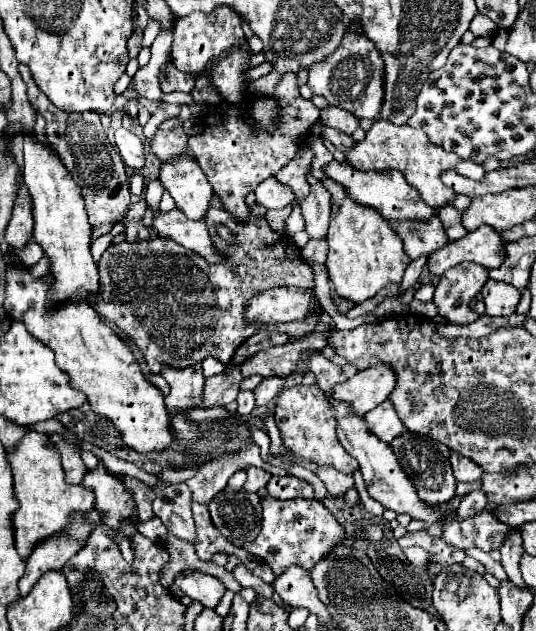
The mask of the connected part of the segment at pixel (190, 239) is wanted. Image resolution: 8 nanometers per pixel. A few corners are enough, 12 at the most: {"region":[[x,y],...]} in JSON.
{"region":[[179,209],[159,213],[153,227],[197,253],[209,263],[221,263],[205,221],[189,221]]}

